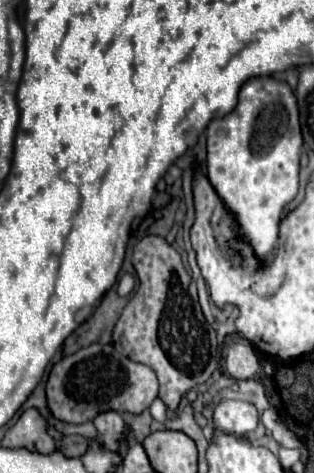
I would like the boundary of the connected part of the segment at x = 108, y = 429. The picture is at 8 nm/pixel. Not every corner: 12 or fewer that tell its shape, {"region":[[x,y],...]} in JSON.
{"region":[[101,412],[93,424],[111,450],[123,434],[119,412]]}

